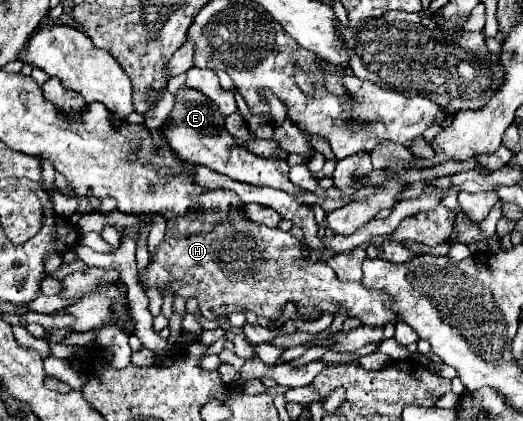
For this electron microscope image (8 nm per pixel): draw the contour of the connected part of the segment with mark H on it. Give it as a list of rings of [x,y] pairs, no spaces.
[[[226,189],[206,191],[198,197],[198,203],[202,203],[202,211],[206,211],[206,215],[194,215],[194,219],[168,221],[162,243],[152,253],[148,267],[138,275],[138,281],[142,287],[158,289],[160,293],[166,289],[170,295],[182,297],[182,299],[194,297],[200,305],[202,315],[210,321],[214,321],[218,315],[228,317],[234,311],[254,311],[260,317],[278,319],[282,313],[282,307],[290,301],[298,303],[300,309],[320,307],[322,313],[334,313],[334,315],[346,307],[350,309],[350,317],[358,317],[364,325],[370,325],[370,327],[382,327],[388,321],[400,319],[388,309],[386,293],[368,291],[360,283],[340,281],[326,261],[318,259],[312,263],[310,261],[312,251],[294,235],[248,221],[242,213],[238,213],[238,207],[242,207],[244,203],[234,191],[226,191]]]

